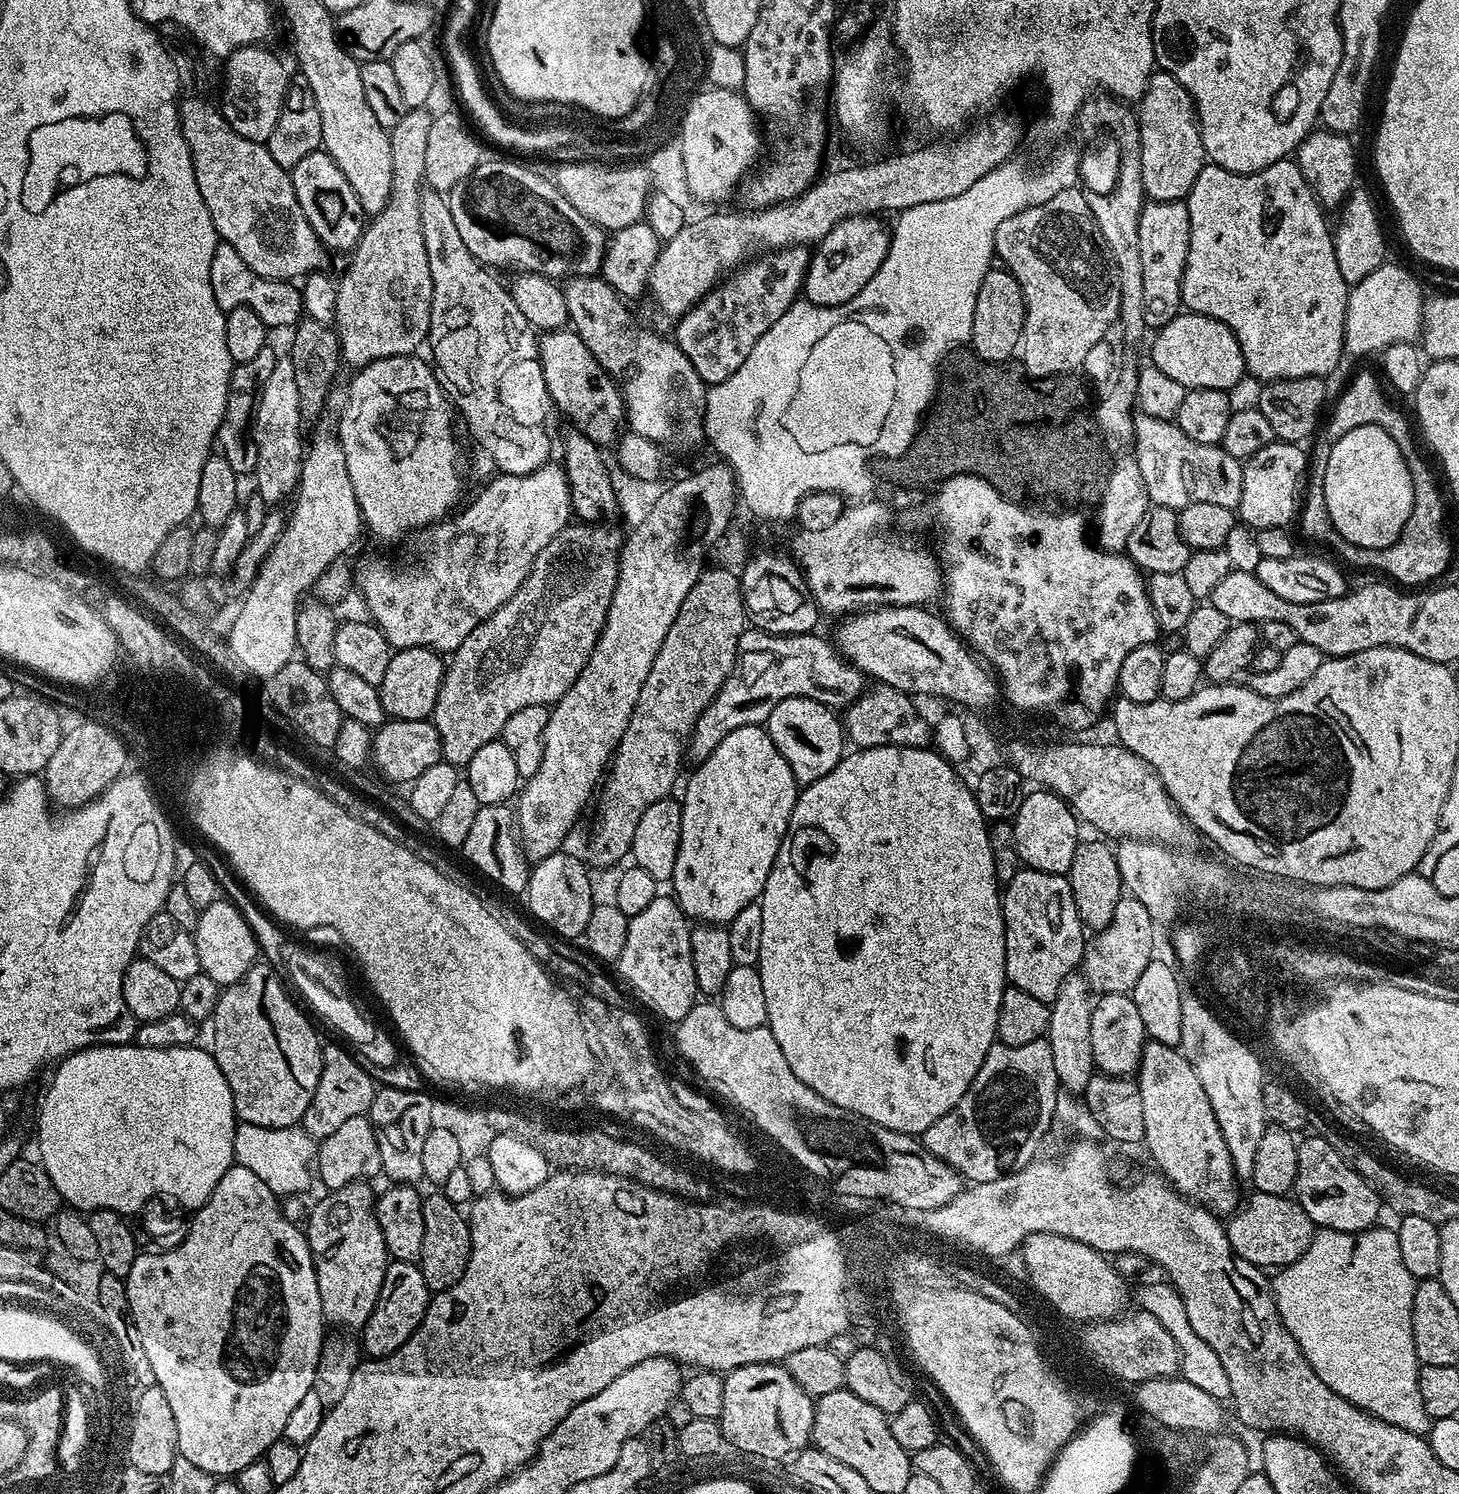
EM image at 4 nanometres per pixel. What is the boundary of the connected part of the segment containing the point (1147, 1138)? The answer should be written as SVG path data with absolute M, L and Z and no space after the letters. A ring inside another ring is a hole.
M1149 1039L1142 1050L1138 1083L1142 1094L1142 1114L1146 1125L1143 1147L1148 1148L1153 1162L1157 1164L1153 1165L1160 1175L1177 1192L1196 1201L1200 1207L1215 1212L1217 1216L1224 1218L1235 1213L1238 1208L1238 1200L1236 1204L1238 1177L1232 1170L1230 1150L1226 1150L1226 1142L1214 1118L1214 1110L1210 1110L1210 1098L1206 1098L1206 1090L1202 1090L1202 1082L1198 1074L1194 1074L1194 1066L1190 1066L1190 1062L1179 1047Z

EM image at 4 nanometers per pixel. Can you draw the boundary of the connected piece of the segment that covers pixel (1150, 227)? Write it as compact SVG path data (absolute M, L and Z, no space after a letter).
M1153 200L1145 203L1142 214L1138 218L1138 250L1142 253L1142 291L1144 291L1145 301L1145 329L1159 330L1162 326L1166 326L1166 322L1170 322L1174 317L1180 315L1182 311L1182 278L1184 277L1184 267L1186 266L1186 254L1190 250L1190 210L1184 200Z

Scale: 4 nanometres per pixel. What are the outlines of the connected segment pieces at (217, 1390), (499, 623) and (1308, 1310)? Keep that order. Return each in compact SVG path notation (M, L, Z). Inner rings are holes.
M233 1163L231 1168L226 1170L226 1174L222 1174L222 1178L218 1182L218 1186L214 1186L212 1197L206 1203L195 1209L193 1218L186 1228L186 1235L175 1246L168 1246L165 1252L148 1252L137 1255L134 1266L130 1266L130 1274L126 1277L128 1285L128 1301L130 1302L130 1310L132 1311L132 1320L136 1324L136 1329L140 1335L142 1342L142 1350L146 1350L146 1358L150 1362L151 1379L162 1390L162 1394L166 1394L166 1399L170 1401L170 1411L174 1414L174 1426L178 1426L178 1446L176 1447L179 1455L185 1456L190 1462L194 1462L194 1466L199 1466L201 1470L206 1470L211 1476L217 1478L232 1478L246 1466L250 1466L254 1461L261 1459L267 1453L268 1447L276 1440L281 1439L284 1434L286 1422L290 1419L290 1414L297 1408L298 1402L302 1402L302 1398L306 1397L308 1391L314 1388L316 1382L316 1367L318 1366L318 1358L320 1351L326 1339L326 1321L322 1314L322 1298L318 1294L318 1278L316 1277L316 1263L312 1260L312 1251L308 1249L308 1238L303 1231L300 1232L284 1217L284 1212L280 1209L281 1201L270 1190L270 1186L266 1186L266 1182L262 1182L262 1178L255 1176L251 1170L246 1170L246 1166Z
M572 522L563 528L550 546L540 551L522 586L518 586L509 600L498 606L498 610L483 620L464 639L462 646L451 653L430 717L436 733L440 735L443 759L447 763L466 766L481 746L499 737L510 714L522 710L522 706L557 704L562 694L574 686L578 674L582 674L604 628L620 569L622 532L616 528L600 527L604 526Z
M1373 1226L1364 1232L1319 1229L1302 1258L1279 1269L1271 1277L1278 1314L1290 1330L1294 1342L1302 1350L1306 1362L1346 1402L1376 1416L1382 1422L1402 1426L1402 1430L1427 1433L1430 1417L1422 1406L1422 1390L1418 1390L1421 1363L1414 1350L1412 1311L1414 1290L1418 1281L1406 1270L1398 1238L1391 1227Z

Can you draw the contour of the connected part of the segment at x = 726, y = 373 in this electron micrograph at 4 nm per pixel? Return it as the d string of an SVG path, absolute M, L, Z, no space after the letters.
M804 246L778 248L757 255L755 258L749 259L743 266L737 268L727 278L721 280L719 285L707 292L685 316L675 321L674 328L676 328L676 336L674 335L674 343L682 350L682 354L686 354L686 358L690 358L694 370L698 370L698 374L704 380L705 384L711 386L718 382L726 382L726 378L730 378L730 374L734 374L734 370L738 370L738 366L742 366L742 362L746 362L746 357L749 356L750 350L754 350L754 342L758 342L758 338L762 338L762 334L766 334L766 330L770 330L770 326L774 326L774 322L778 322L778 318L782 318L782 314L786 314L786 310L790 310L790 306L796 303L804 287L804 279L808 273L809 259L809 249Z

